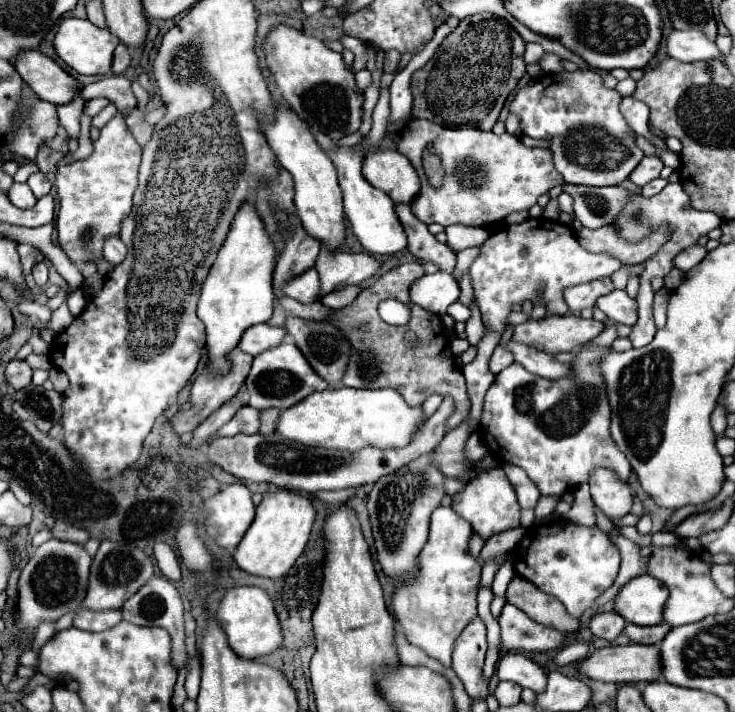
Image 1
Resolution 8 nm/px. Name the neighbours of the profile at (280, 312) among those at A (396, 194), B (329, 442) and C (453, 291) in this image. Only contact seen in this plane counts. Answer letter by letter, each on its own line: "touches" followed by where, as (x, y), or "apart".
A: apart
B: touches (384, 388)
C: touches (415, 303)

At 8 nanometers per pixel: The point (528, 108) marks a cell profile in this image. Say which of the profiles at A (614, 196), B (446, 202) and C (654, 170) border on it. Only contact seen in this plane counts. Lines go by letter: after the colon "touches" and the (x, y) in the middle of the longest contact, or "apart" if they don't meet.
A: touches (574, 184)
B: touches (555, 165)
C: touches (635, 168)

